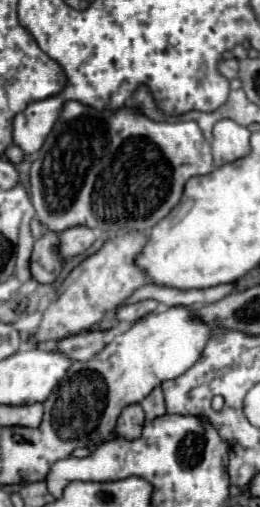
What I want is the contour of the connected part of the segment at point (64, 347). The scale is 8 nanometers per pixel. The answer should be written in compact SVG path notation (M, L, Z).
M103 329L77 333L77 335L67 337L73 341L63 339L57 349L61 353L65 353L67 357L71 357L73 361L89 361L91 357L95 357L105 347L105 335L107 335L107 331L103 331Z

